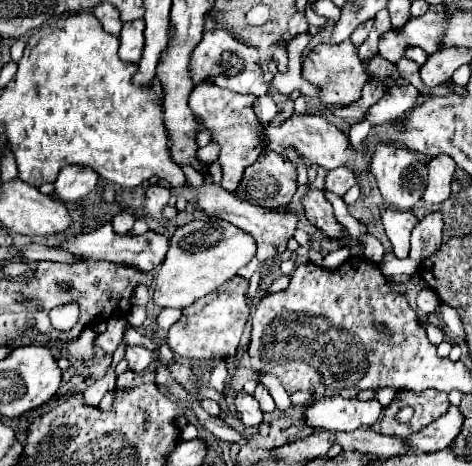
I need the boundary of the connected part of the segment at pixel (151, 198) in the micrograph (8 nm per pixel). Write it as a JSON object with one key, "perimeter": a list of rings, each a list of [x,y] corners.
{"perimeter":[[[150,185],[146,189],[146,205],[144,205],[146,213],[152,215],[152,217],[156,217],[158,221],[166,221],[160,211],[168,203],[168,197],[170,197],[170,189],[166,189],[162,185]]]}

